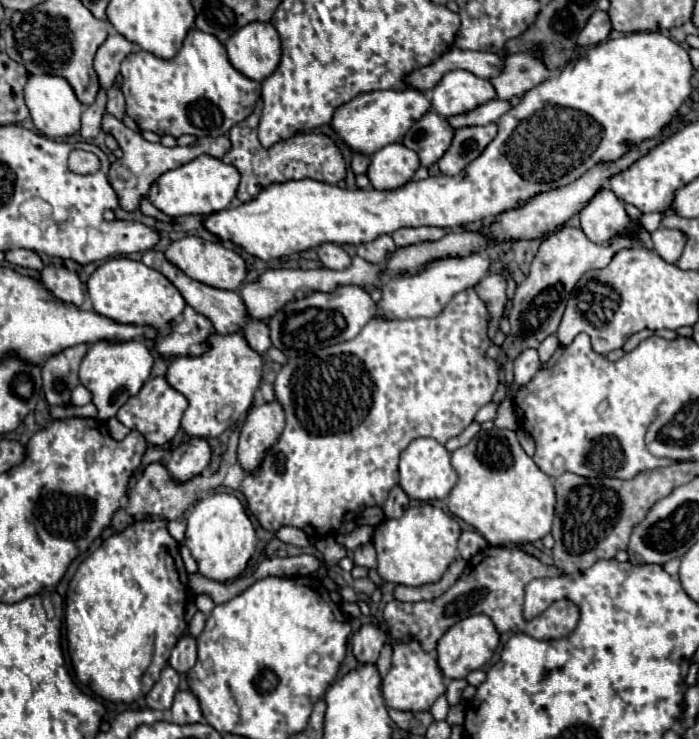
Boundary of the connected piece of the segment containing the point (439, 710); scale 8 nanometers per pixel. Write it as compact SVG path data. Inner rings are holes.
M445 694L441 695L430 708L430 713L432 714L435 721L445 720L449 712L450 706L446 699Z

